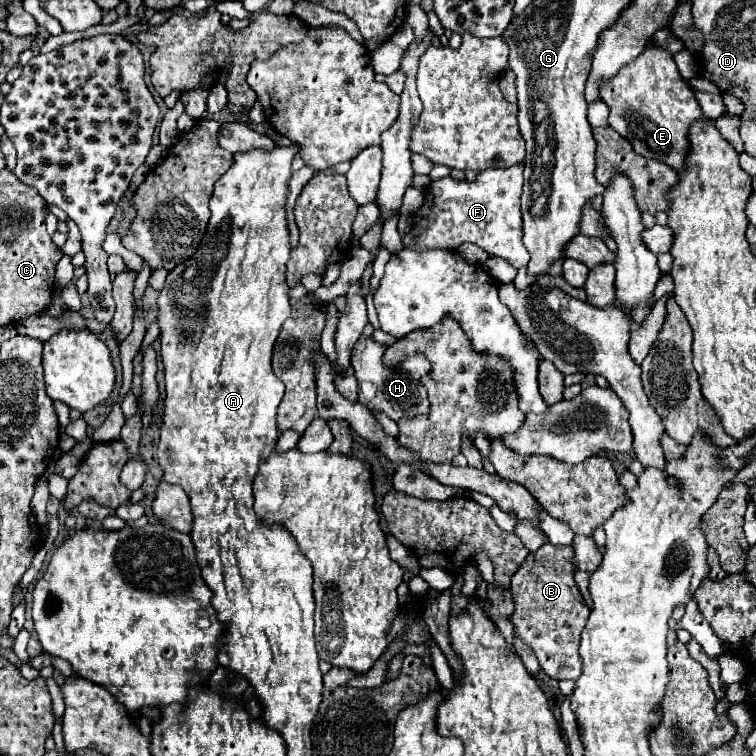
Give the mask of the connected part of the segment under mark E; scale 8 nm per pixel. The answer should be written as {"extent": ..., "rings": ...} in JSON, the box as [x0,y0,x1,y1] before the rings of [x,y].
{"extent":[599,43,705,171],"rings":[[[647,43],[645,51],[633,63],[621,67],[621,71],[607,83],[601,83],[599,93],[601,101],[609,107],[609,127],[625,137],[635,153],[663,161],[675,171],[683,169],[685,153],[689,149],[689,125],[705,117],[693,89],[681,79],[673,55],[667,49]]]}

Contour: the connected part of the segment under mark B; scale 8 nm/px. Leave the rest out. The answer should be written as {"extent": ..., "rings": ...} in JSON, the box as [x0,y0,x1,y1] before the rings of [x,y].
{"extent":[511,543,589,679],"rings":[[[545,543],[527,555],[515,577],[511,579],[511,597],[515,611],[511,623],[519,637],[535,651],[543,671],[555,679],[577,679],[581,675],[579,641],[589,607],[575,585],[575,551],[573,545]]]}

